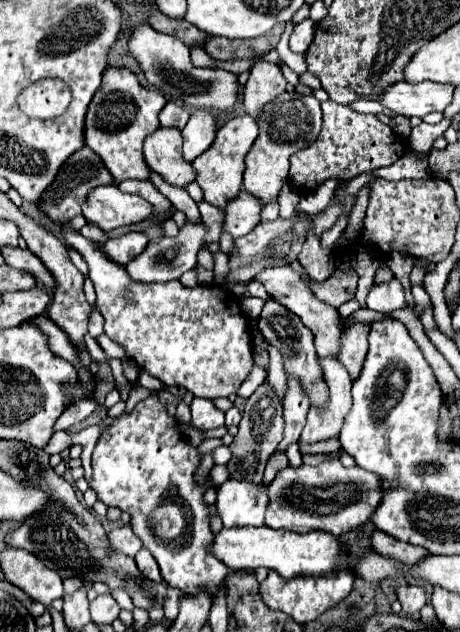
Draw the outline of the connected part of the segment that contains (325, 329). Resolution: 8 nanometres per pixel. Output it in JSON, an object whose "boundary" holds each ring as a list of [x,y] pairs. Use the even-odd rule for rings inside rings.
{"boundary":[[[280,266],[280,268],[270,268],[270,270],[262,270],[256,274],[256,280],[264,284],[266,292],[276,300],[280,302],[282,306],[286,306],[292,314],[296,314],[302,324],[312,330],[314,334],[314,340],[316,340],[316,352],[320,358],[324,356],[338,356],[340,354],[340,334],[342,334],[342,316],[338,314],[336,308],[320,302],[312,290],[310,290],[310,284],[296,272],[292,270],[290,266]]]}

